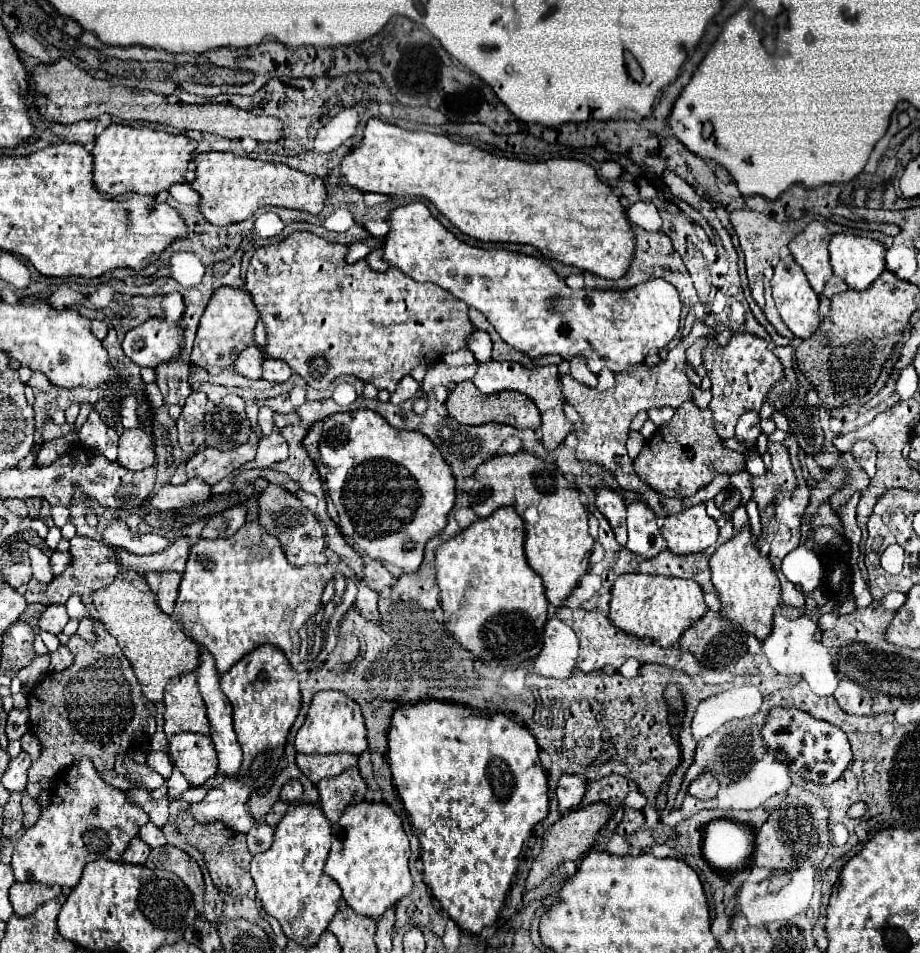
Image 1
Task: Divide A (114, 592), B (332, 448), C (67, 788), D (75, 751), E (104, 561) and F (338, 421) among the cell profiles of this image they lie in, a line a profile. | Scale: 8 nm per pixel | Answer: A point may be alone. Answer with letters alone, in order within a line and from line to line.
A
B F
C
D
E

